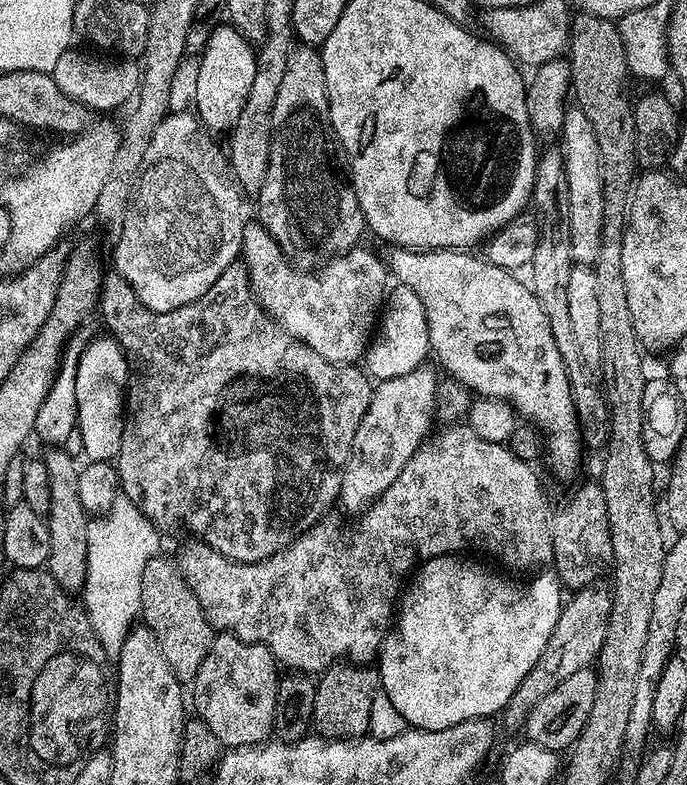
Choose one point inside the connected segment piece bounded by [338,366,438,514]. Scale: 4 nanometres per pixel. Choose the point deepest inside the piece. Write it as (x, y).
(401, 410)

